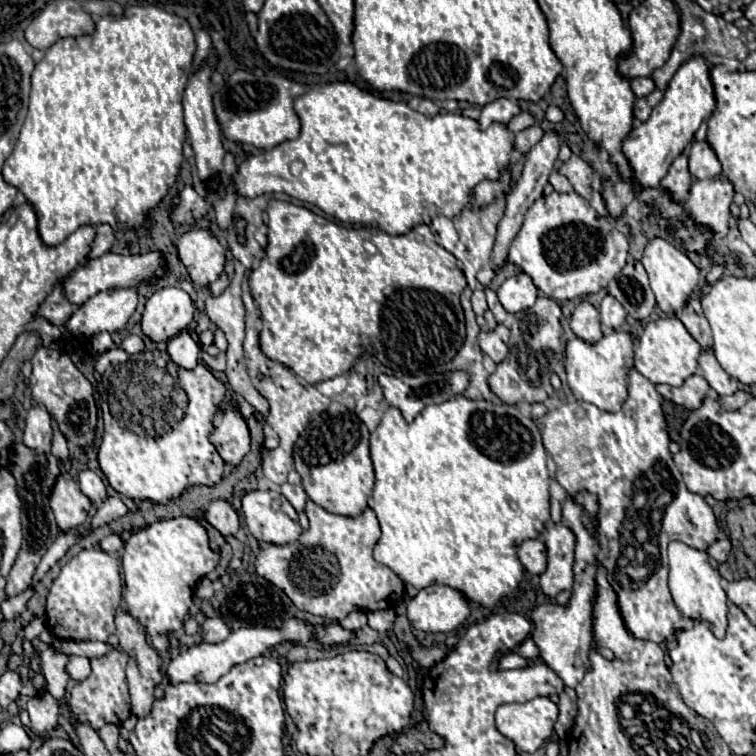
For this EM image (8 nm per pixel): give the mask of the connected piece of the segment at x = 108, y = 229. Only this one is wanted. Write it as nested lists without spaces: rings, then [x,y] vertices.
[[[98,224],[96,226],[96,240],[92,244],[92,252],[88,254],[88,258],[98,258],[98,256],[106,254],[110,250],[114,238],[116,238],[116,232],[110,224]]]

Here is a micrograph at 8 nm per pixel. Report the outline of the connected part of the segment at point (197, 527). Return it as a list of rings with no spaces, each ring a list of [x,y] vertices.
[[[192,516],[156,520],[150,526],[132,528],[124,544],[122,568],[126,582],[126,604],[132,616],[144,624],[158,650],[168,648],[166,632],[182,628],[192,604],[194,586],[220,562],[220,552],[210,548],[206,528]]]

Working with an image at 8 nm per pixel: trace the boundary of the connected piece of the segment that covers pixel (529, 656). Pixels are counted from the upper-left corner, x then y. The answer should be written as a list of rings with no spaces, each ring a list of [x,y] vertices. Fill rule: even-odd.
[[[526,638],[526,640],[516,648],[516,652],[518,652],[520,656],[524,656],[526,660],[538,660],[538,658],[540,658],[540,652],[538,652],[538,648],[536,648],[536,644],[534,644],[532,638]]]

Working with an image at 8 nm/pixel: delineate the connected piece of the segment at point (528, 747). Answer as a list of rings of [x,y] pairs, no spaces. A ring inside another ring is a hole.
[[[542,696],[522,704],[504,704],[496,710],[498,730],[524,752],[536,752],[550,740],[556,718],[558,706]]]

